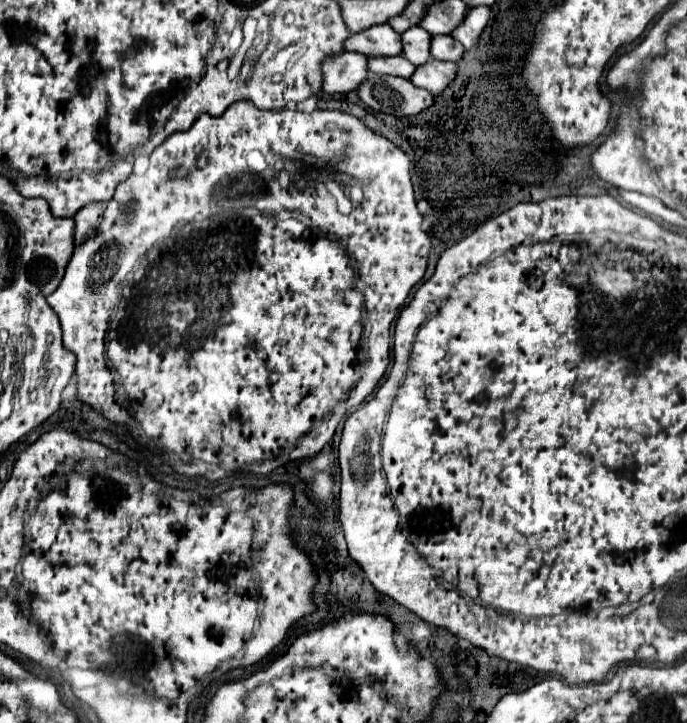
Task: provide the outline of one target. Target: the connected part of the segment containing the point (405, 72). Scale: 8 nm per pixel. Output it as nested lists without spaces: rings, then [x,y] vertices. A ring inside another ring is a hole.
[[[403,55],[395,57],[367,57],[367,67],[371,73],[377,75],[397,75],[403,79],[409,79],[415,71],[415,65],[409,63]]]

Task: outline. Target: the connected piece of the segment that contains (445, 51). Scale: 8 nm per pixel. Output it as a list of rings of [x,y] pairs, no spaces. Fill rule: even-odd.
[[[433,35],[431,37],[431,57],[439,59],[439,61],[457,61],[461,59],[465,47],[461,47],[461,43],[457,43],[453,37],[449,35]]]

